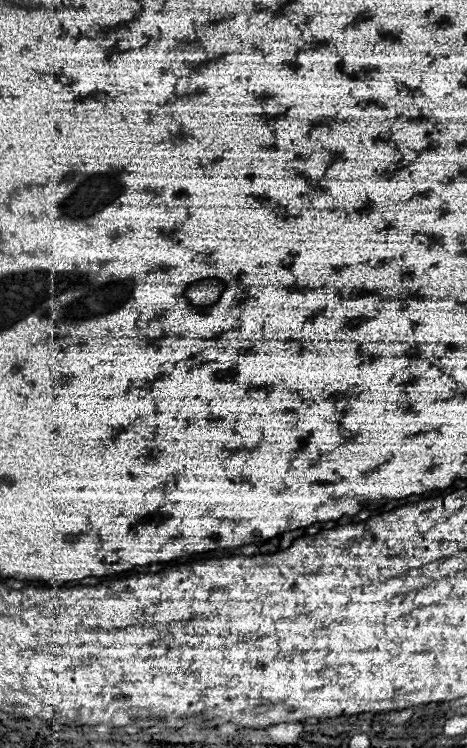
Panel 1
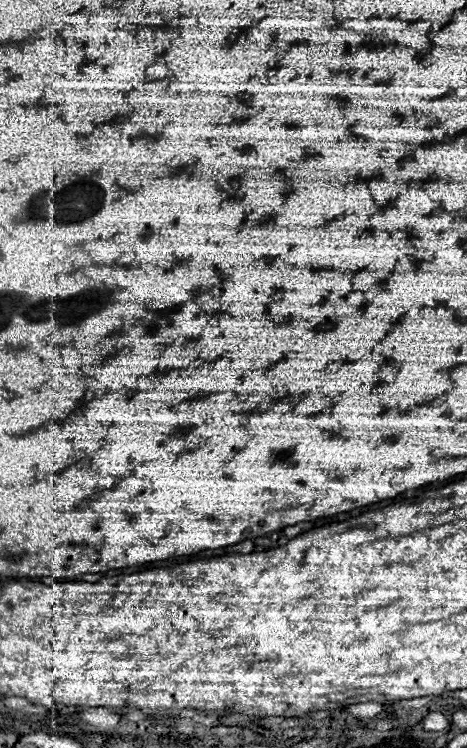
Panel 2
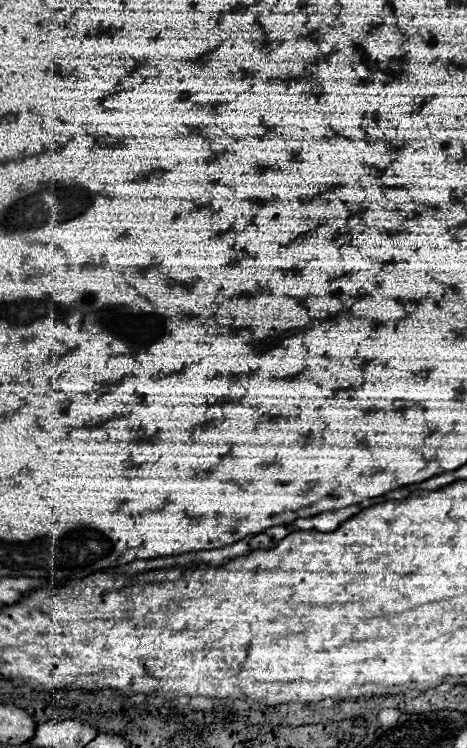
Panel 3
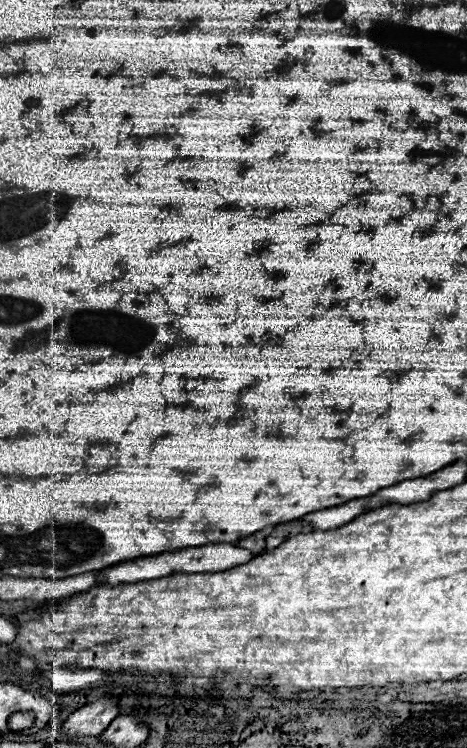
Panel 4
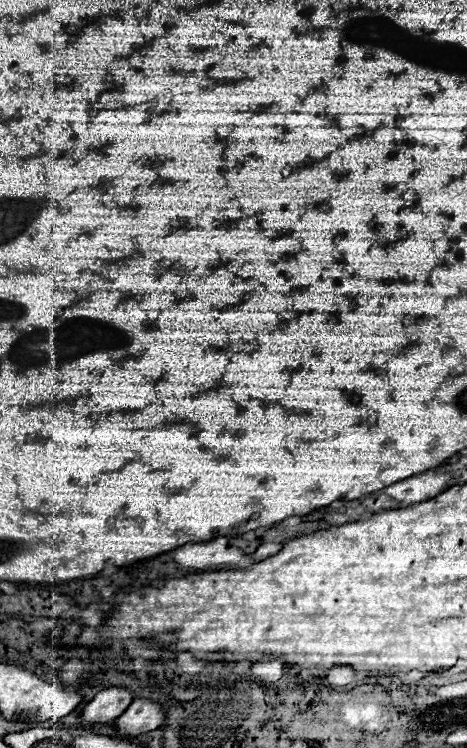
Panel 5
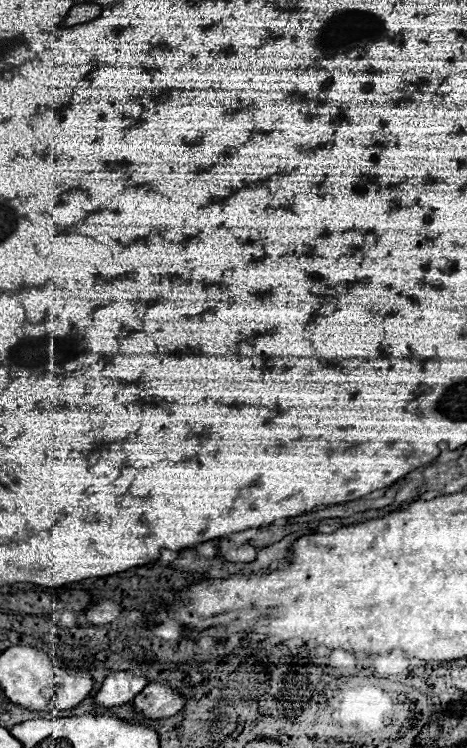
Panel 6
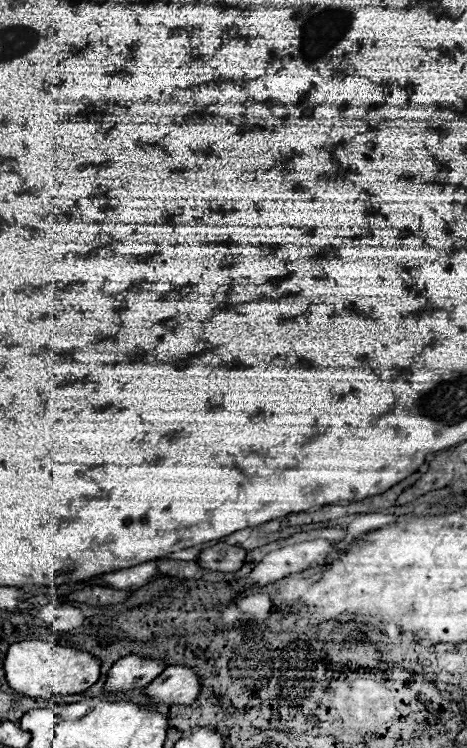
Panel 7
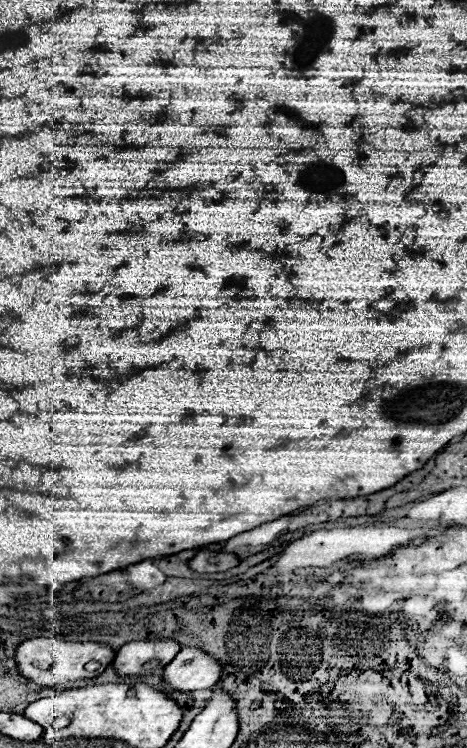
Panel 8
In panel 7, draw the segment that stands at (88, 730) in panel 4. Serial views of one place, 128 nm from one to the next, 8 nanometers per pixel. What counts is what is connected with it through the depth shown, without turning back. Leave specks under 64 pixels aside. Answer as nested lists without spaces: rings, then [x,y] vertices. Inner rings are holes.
[[[128,654],[110,668],[106,680],[106,692],[120,692],[148,686],[164,668],[166,664],[162,660]]]

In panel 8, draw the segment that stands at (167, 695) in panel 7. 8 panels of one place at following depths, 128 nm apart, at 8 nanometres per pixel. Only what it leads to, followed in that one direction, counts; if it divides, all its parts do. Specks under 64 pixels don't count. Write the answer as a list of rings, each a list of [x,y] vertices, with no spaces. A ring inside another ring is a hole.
[[[182,648],[164,670],[164,682],[178,692],[212,688],[220,678],[220,662],[200,648]]]

